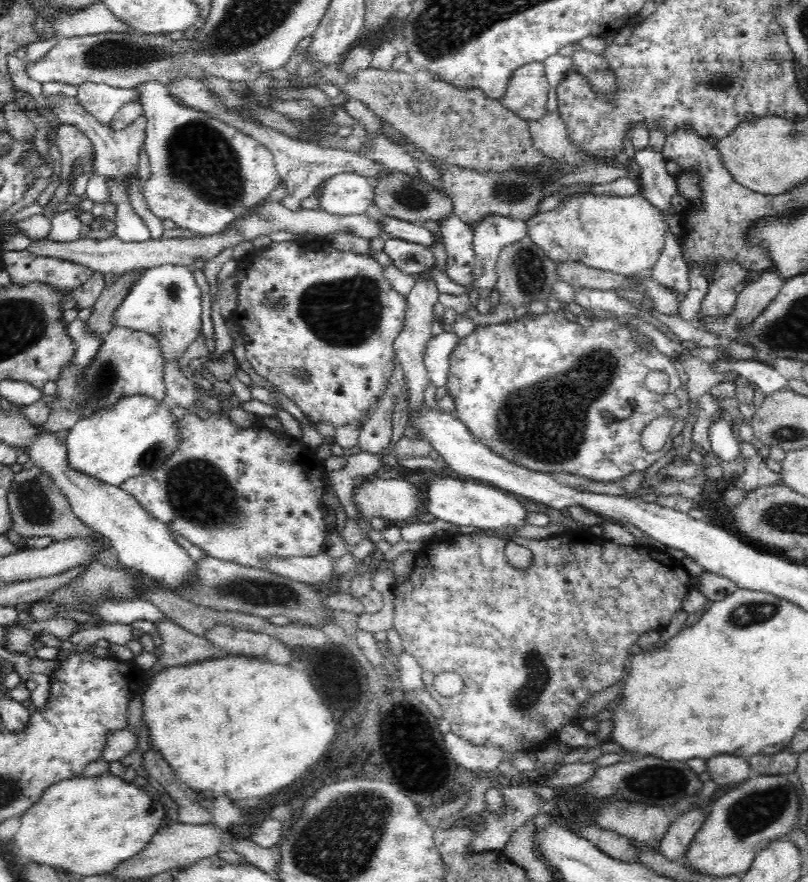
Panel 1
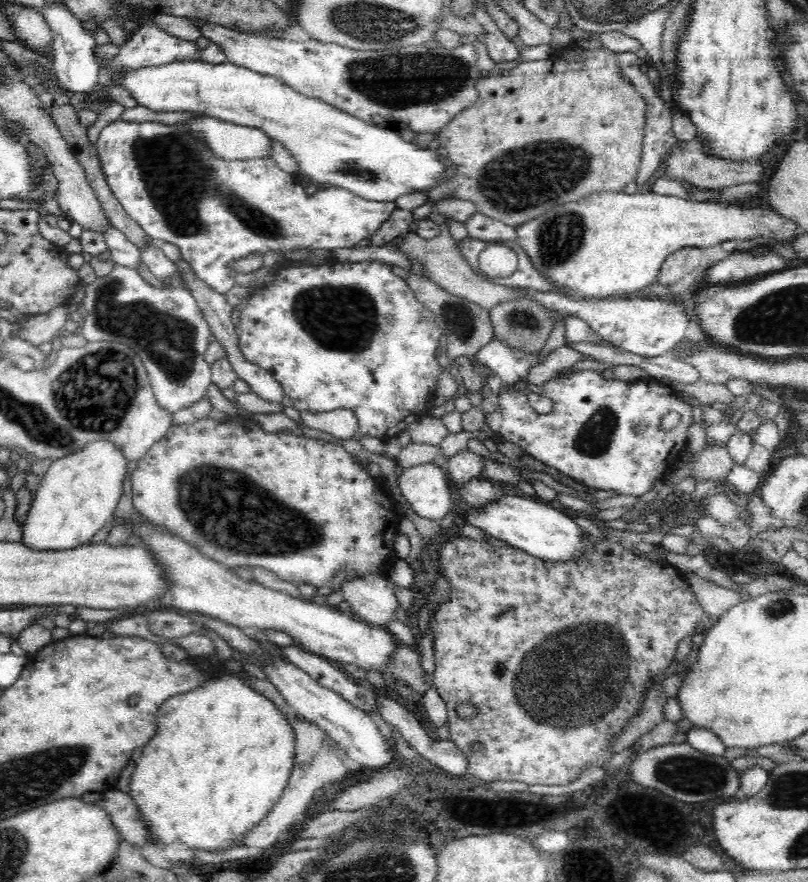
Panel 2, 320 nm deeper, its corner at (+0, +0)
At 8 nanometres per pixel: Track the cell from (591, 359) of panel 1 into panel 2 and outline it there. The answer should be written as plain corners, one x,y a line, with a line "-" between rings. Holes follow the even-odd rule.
564,370
542,385
534,385
526,380
524,382
527,382
527,386
522,391
503,384
495,412
486,416
487,424
498,436
518,444
532,458
589,488
612,491
615,495
640,497
656,489
660,479
678,464
681,454
685,452
686,436
695,409
682,401
678,392
671,390
658,379
649,377
628,383
594,370
-
530,393
545,395
553,402
553,410
549,414
535,412
528,403
-
670,412
678,413
681,420
674,429
665,432
660,429
660,423

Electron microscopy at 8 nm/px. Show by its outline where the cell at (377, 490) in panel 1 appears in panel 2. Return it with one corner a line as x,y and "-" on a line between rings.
441,461
411,466
399,476
402,495
422,518
440,522
451,509
449,478

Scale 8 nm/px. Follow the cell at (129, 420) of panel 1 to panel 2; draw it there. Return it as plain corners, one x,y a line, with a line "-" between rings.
109,440
90,442
80,452
53,461
41,480
42,484
21,526
21,541
32,549
48,551
73,549
90,542
96,536
96,532
113,518
113,512
123,493
126,464
123,449

